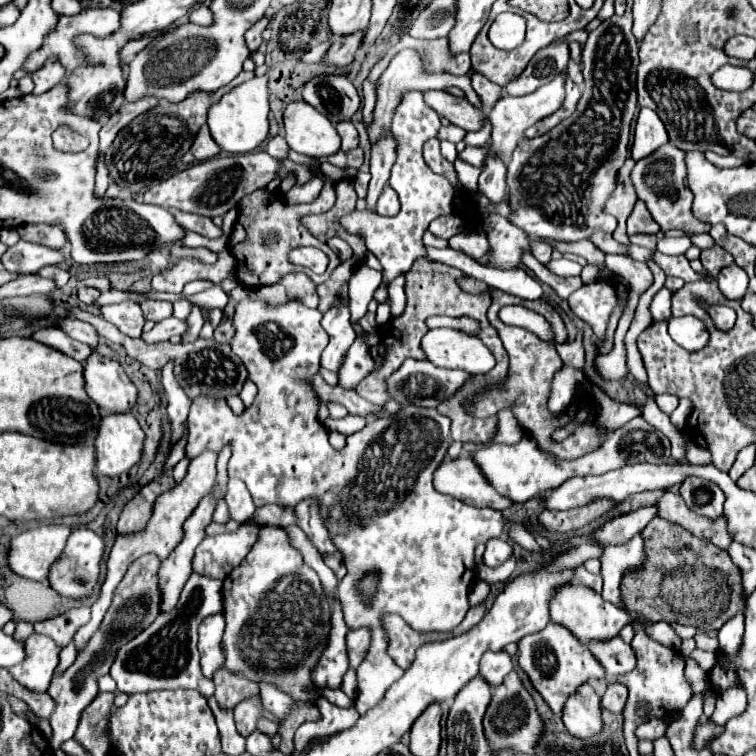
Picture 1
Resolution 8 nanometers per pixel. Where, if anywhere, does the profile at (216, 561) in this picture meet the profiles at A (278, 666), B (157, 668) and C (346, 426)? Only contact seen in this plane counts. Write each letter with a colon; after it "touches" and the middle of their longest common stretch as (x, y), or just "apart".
A: touches (246, 555)
B: touches (207, 574)
C: apart

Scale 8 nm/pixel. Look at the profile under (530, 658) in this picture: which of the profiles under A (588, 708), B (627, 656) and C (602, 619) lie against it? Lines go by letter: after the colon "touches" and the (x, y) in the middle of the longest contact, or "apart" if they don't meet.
A: touches (571, 694)
B: touches (597, 659)
C: touches (569, 631)

